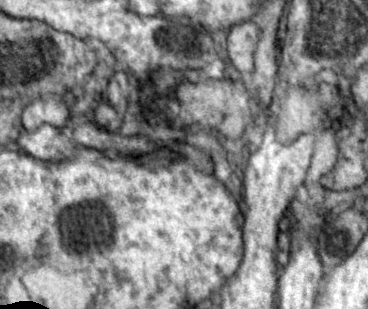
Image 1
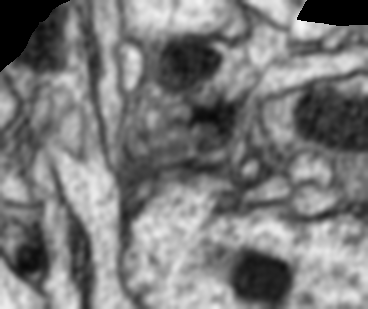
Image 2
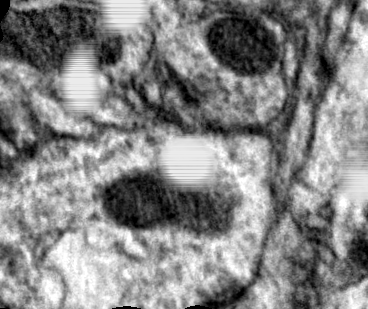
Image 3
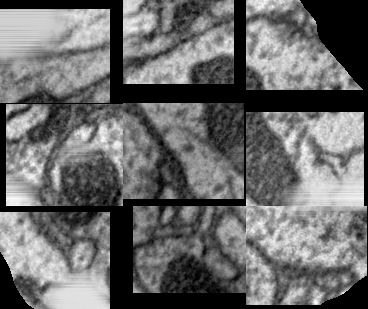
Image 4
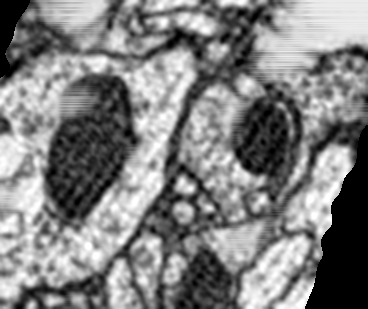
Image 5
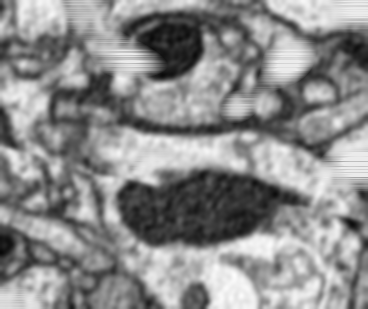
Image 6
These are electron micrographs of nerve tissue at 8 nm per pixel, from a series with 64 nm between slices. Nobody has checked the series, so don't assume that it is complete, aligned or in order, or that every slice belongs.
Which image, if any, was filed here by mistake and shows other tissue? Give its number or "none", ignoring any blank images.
none

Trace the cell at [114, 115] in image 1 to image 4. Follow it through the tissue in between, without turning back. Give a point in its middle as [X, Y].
[189, 211]

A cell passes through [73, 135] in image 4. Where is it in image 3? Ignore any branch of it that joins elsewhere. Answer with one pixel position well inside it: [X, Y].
[292, 49]

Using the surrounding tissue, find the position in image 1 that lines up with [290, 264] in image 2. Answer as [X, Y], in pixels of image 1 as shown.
[60, 206]

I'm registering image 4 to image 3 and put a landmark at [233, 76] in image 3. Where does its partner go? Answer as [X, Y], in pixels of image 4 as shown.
[121, 174]

